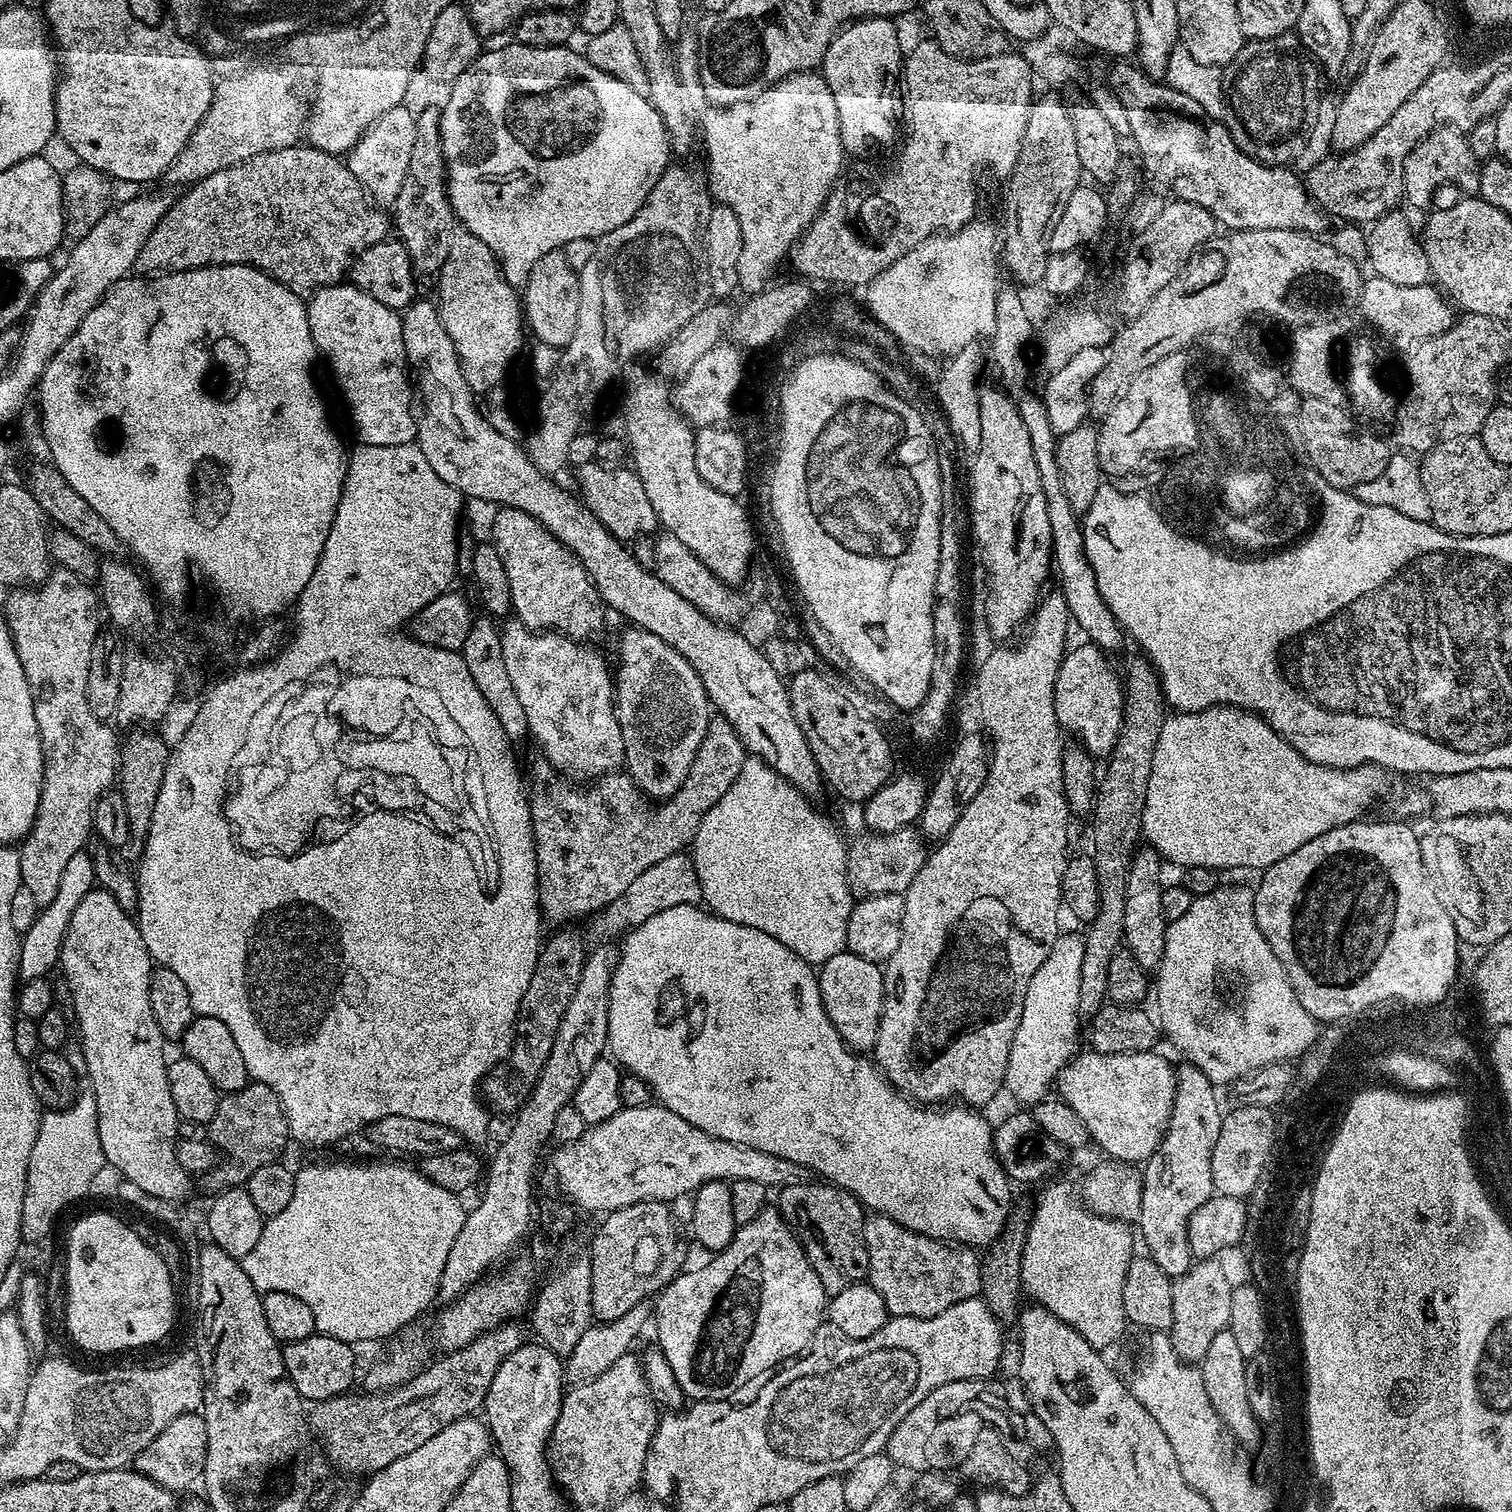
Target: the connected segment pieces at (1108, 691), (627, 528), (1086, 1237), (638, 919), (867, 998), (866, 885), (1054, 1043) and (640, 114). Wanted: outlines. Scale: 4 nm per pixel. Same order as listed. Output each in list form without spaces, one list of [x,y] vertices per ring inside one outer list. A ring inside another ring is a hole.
[[[1081,642],[1076,649],[1069,651],[1058,670],[1058,678],[1054,686],[1054,710],[1065,733],[1073,732],[1077,736],[1079,747],[1086,749],[1094,758],[1108,758],[1115,748],[1120,736],[1123,722],[1125,685],[1122,683],[1121,673],[1112,669],[1109,657],[1095,644]]]
[[[588,462],[581,466],[578,482],[584,492],[584,506],[595,514],[617,540],[628,542],[642,533],[652,534],[657,531],[654,506],[650,506],[650,498],[646,498],[646,490],[642,490],[641,478],[633,469],[607,469],[600,464]]]
[[[1068,1182],[1064,1184],[1052,1184],[1049,1183],[1044,1193],[1040,1196],[1040,1205],[1037,1206],[1033,1212],[1030,1212],[1030,1219],[1028,1222],[1028,1233],[1026,1234],[1026,1246],[1024,1247],[1024,1253],[1022,1254],[1022,1270],[1020,1271],[1020,1282],[1025,1293],[1028,1292],[1033,1296],[1035,1303],[1041,1308],[1050,1310],[1050,1314],[1054,1314],[1062,1322],[1066,1322],[1074,1330],[1078,1330],[1078,1334],[1082,1334],[1082,1338],[1086,1338],[1086,1342],[1090,1342],[1090,1346],[1094,1346],[1098,1350],[1105,1350],[1120,1335],[1124,1332],[1124,1326],[1126,1327],[1126,1317],[1123,1310],[1123,1284],[1126,1282],[1127,1270],[1134,1257],[1134,1251],[1132,1251],[1132,1236],[1134,1240],[1134,1232],[1132,1232],[1127,1223],[1123,1220],[1112,1220],[1109,1216],[1100,1216],[1097,1212],[1092,1211],[1091,1208],[1085,1206],[1082,1203],[1081,1197],[1072,1193],[1073,1185]]]
[[[680,853],[664,858],[655,863],[649,870],[644,870],[622,892],[622,896],[616,898],[610,906],[603,909],[601,913],[595,913],[588,921],[588,926],[582,930],[581,936],[585,945],[600,946],[605,943],[604,936],[625,933],[641,925],[647,918],[653,917],[662,910],[680,905],[697,905],[703,896],[701,884],[698,882],[697,871],[694,870],[691,855]]]
[[[845,950],[819,965],[818,979],[822,1006],[830,1022],[834,1022],[834,1030],[838,1030],[842,1042],[846,1042],[846,1046],[857,1054],[871,1053],[876,1046],[884,1005],[884,974],[881,965]]]
[[[909,826],[893,832],[863,834],[847,845],[848,882],[853,893],[861,897],[878,894],[904,893],[914,882],[914,874],[922,870],[926,859],[926,840],[915,827]]]
[[[1061,934],[1057,936],[1054,946],[1050,950],[1050,954],[1046,954],[1046,962],[1042,962],[1042,966],[1038,966],[1038,970],[1034,970],[1034,978],[1030,978],[1030,986],[1026,986],[1026,1002],[1022,1002],[1022,1018],[1018,1022],[1018,1030],[1014,1034],[1014,1042],[1010,1046],[1010,1058],[1008,1059],[1008,1065],[1006,1066],[1006,1074],[1004,1075],[1004,1088],[1006,1092],[1009,1092],[1014,1099],[1017,1100],[1017,1105],[1031,1106],[1037,1104],[1042,1099],[1045,1099],[1049,1095],[1048,1087],[1057,1083],[1060,1071],[1065,1068],[1069,1060],[1073,1059],[1077,1055],[1078,1047],[1076,1048],[1076,1024],[1081,1023],[1080,1014],[1076,1011],[1078,1006],[1078,982],[1082,978],[1082,952],[1084,950],[1083,939],[1078,935],[1067,936],[1067,934]]]
[[[509,42],[505,48],[481,51],[475,62],[457,80],[452,81],[452,93],[440,108],[440,145],[444,155],[446,191],[452,213],[467,232],[474,234],[474,238],[482,238],[482,242],[490,246],[506,282],[510,282],[510,286],[517,290],[523,289],[534,262],[538,262],[542,254],[563,249],[564,244],[574,242],[574,238],[596,240],[608,232],[618,230],[618,226],[630,222],[630,218],[634,218],[634,214],[638,214],[640,207],[648,201],[652,187],[670,166],[671,160],[668,159],[673,159],[674,156],[672,142],[668,140],[668,131],[652,101],[647,96],[638,94],[638,90],[626,86],[626,82],[598,70],[598,66],[594,66],[587,55],[580,53],[579,56],[570,49],[568,46],[531,48],[525,44]]]

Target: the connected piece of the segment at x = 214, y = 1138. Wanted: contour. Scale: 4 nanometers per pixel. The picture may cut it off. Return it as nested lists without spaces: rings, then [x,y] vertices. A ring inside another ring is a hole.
[[[249,1082],[242,1090],[223,1093],[218,1110],[208,1123],[208,1140],[223,1159],[203,1177],[209,1193],[215,1194],[226,1188],[247,1185],[250,1174],[261,1166],[275,1164],[281,1159],[284,1147],[290,1144],[288,1123],[280,1108],[278,1094],[270,1086]]]

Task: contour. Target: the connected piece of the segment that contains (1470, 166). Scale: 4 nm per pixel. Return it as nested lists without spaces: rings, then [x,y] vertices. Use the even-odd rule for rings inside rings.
[[[1437,126],[1427,136],[1421,136],[1418,146],[1410,150],[1402,166],[1404,200],[1416,208],[1424,208],[1443,184],[1457,184],[1464,194],[1479,193],[1480,169],[1481,165],[1468,145],[1467,135],[1455,126]]]

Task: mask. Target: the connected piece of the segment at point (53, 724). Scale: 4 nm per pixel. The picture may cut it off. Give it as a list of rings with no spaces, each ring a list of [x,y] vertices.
[[[56,566],[48,573],[48,577],[44,579],[43,584],[39,586],[21,586],[7,593],[8,601],[4,604],[3,615],[8,621],[8,629],[12,631],[12,641],[16,647],[18,658],[22,662],[22,670],[26,674],[26,682],[30,686],[30,694],[34,698],[34,718],[38,718],[38,734],[42,742],[42,754],[44,755],[44,777],[42,778],[42,794],[38,802],[38,814],[34,818],[34,826],[28,831],[22,843],[19,845],[20,854],[20,882],[26,889],[30,890],[34,902],[38,902],[41,906],[48,904],[54,899],[54,894],[58,894],[58,882],[62,879],[62,870],[69,864],[70,858],[74,858],[74,854],[85,851],[84,843],[88,840],[88,835],[93,835],[92,815],[96,809],[98,798],[103,792],[109,791],[117,783],[118,780],[118,740],[116,744],[116,736],[112,733],[113,725],[98,719],[90,710],[90,702],[86,702],[86,674],[90,666],[90,654],[92,647],[98,635],[96,629],[96,608],[98,612],[98,596],[94,591],[93,585],[89,581],[81,580],[80,577],[73,574],[70,570]]]

